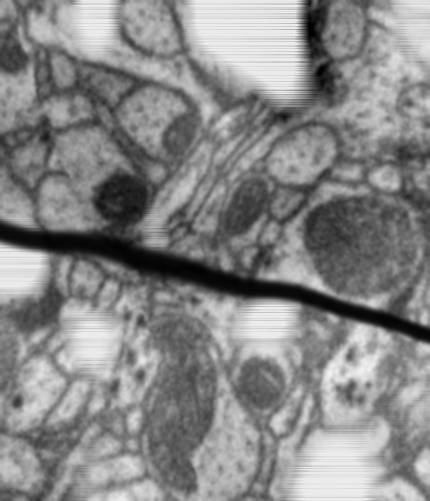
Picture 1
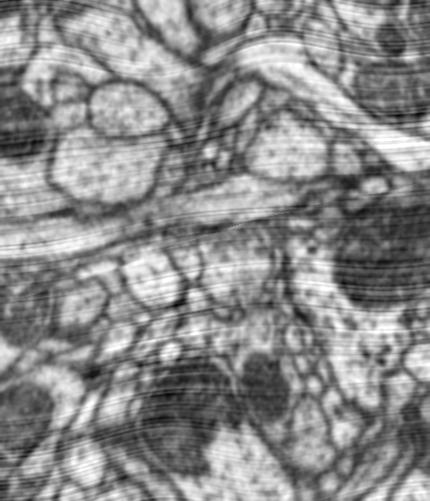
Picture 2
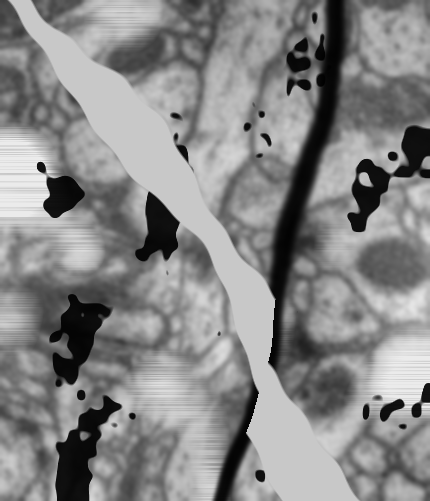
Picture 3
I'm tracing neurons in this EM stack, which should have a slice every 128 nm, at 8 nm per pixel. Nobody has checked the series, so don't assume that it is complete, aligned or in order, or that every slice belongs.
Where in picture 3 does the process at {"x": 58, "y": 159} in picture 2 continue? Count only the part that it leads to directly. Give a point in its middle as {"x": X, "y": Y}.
{"x": 283, "y": 119}

